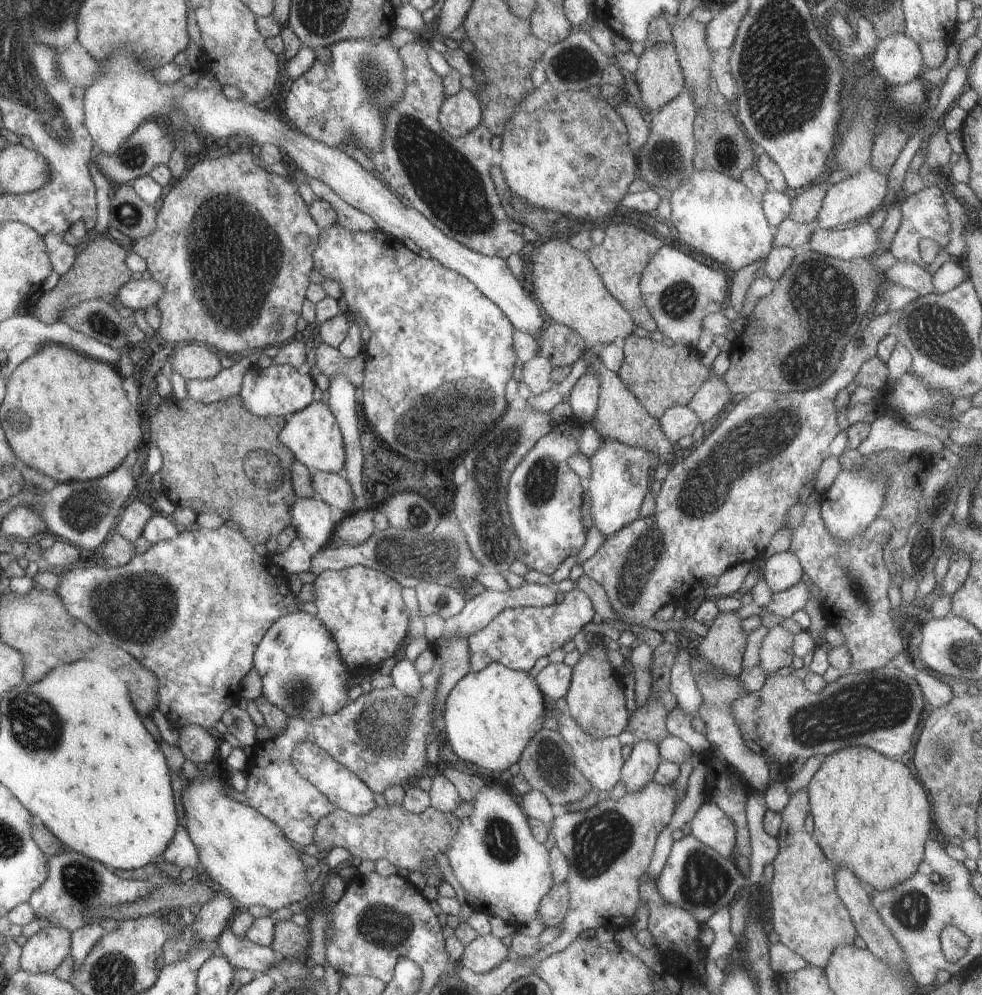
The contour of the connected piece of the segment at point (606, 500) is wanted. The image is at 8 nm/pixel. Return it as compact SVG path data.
M604 436L601 447L589 458L593 474L585 481L585 486L590 491L590 510L594 526L605 538L640 517L640 506L649 492L650 466L655 463L655 458L646 449L629 447Z

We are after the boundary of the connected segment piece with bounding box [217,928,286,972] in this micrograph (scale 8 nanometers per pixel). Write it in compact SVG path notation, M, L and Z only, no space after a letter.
M231 928L223 930L217 940L217 948L222 950L223 956L234 969L247 968L252 972L255 970L266 972L276 961L286 958L270 947L252 942L246 936L236 936Z

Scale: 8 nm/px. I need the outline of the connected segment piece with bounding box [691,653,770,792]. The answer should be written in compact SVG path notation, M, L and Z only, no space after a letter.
M698 653L691 656L691 671L703 698L696 715L705 722L706 740L711 746L718 748L724 762L734 766L750 790L764 792L770 785L769 763L762 755L750 750L747 739L741 733L739 722L733 713L735 703L749 693L744 689L740 676L733 677L724 671L719 671L708 659Z

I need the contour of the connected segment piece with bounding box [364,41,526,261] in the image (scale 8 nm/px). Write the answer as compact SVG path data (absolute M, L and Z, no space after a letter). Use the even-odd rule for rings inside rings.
M414 41L406 43L400 48L399 53L407 68L405 71L407 90L389 114L384 115L387 120L385 123L387 130L383 150L377 153L364 150L364 153L374 162L378 173L382 174L382 178L396 195L401 194L402 198L411 202L413 209L420 211L420 214L431 220L452 240L477 253L505 261L510 254L521 254L526 243L522 238L523 226L506 214L492 182L490 170L494 168L492 154L494 154L495 136L482 124L460 138L448 134L439 121L443 102L447 98L445 86L442 86L442 80L430 68L430 62L426 58L426 48L422 48L422 42Z

